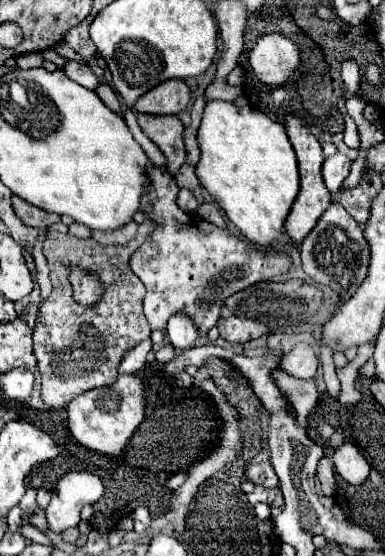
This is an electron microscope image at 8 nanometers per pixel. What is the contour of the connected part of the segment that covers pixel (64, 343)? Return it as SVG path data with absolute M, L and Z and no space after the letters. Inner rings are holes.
M144 220L138 226L134 240L124 246L100 246L94 238L80 240L62 232L50 232L46 236L44 256L50 266L50 280L54 288L38 312L34 330L34 356L42 376L40 398L48 408L64 408L70 400L86 390L112 384L118 378L116 368L124 352L150 336L150 326L142 312L146 286L128 264L132 252L148 238L150 230L152 222ZM72 264L80 264L100 274L100 280L104 282L104 298L96 310L84 310L84 306L76 306L76 302L72 302L72 288L68 282L68 266Z

